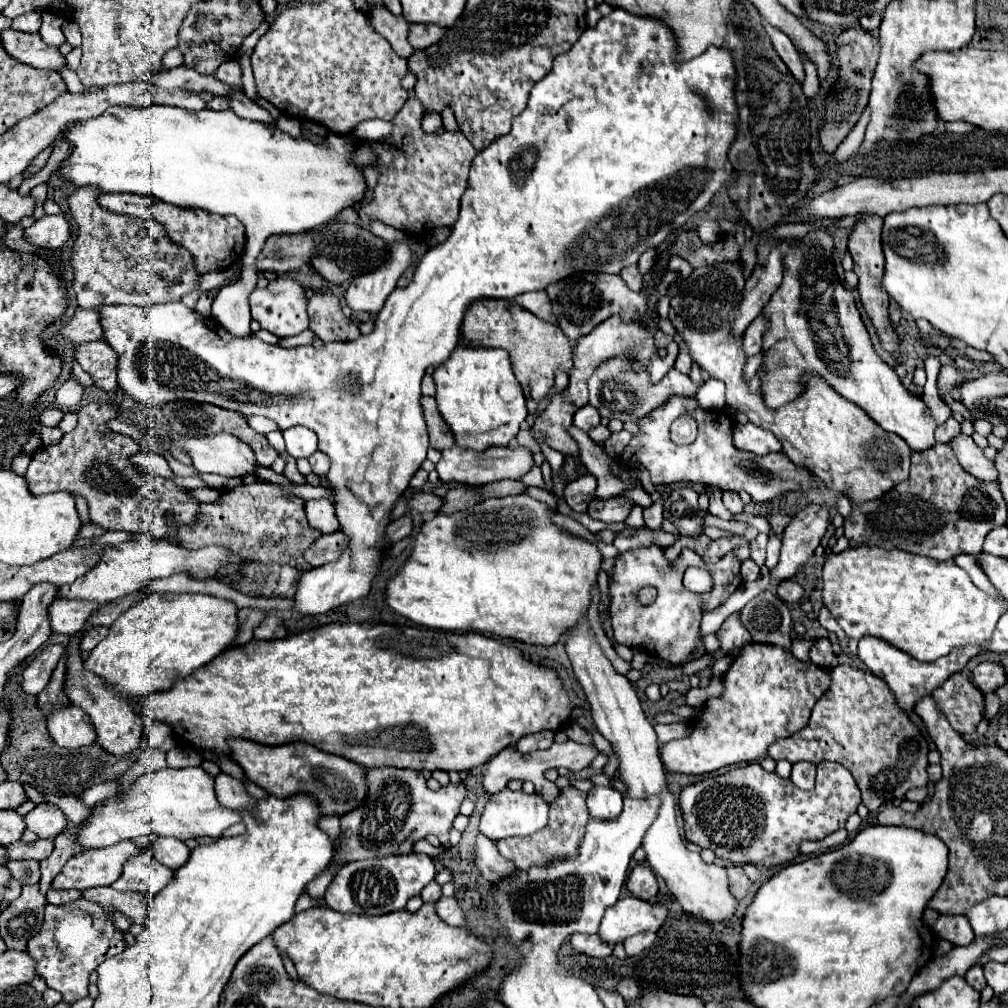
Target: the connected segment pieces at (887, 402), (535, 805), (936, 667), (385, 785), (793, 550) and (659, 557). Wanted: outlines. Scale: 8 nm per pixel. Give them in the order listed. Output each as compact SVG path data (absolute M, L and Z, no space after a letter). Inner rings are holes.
M816 229L810 235L806 235L802 249L792 251L784 259L784 283L778 287L778 291L772 295L768 307L762 311L770 319L770 329L764 335L764 367L766 375L762 377L762 393L768 407L780 407L792 399L796 399L802 389L804 373L818 373L824 377L840 395L846 399L858 403L866 413L884 429L890 433L900 435L912 451L926 451L928 447L936 445L934 433L938 429L936 419L928 411L926 403L914 395L908 393L908 389L900 383L898 375L890 365L886 365L874 351L868 331L860 319L860 313L856 309L852 293L840 283L834 265L832 265L832 237L826 229Z
M504 789L504 791L488 797L482 819L480 819L480 833L484 833L488 839L494 839L494 841L514 837L514 835L520 835L520 837L534 835L544 825L548 825L548 809L550 809L550 805L538 793L528 795L524 791Z
M864 635L864 639L858 641L858 657L862 659L862 663L880 679L884 679L888 683L888 687L892 689L892 693L896 695L898 705L910 713L914 709L914 703L918 699L922 699L924 695L930 695L938 685L942 685L950 675L962 671L968 661L972 657L976 657L980 653L980 647L964 647L964 649L954 649L950 655L944 655L932 663L922 663L916 661L914 657L910 657L906 651L898 651L898 647L888 645L886 641L880 641L878 637L868 637Z
M398 767L368 769L364 781L368 789L364 803L340 817L344 839L340 843L334 841L334 859L350 863L356 859L412 853L412 843L424 839L428 833L434 833L442 845L448 843L448 831L466 795L464 785L448 785L440 791L430 791L420 771Z
M810 505L790 521L782 533L780 561L768 573L772 585L778 585L796 575L796 571L814 555L814 549L820 545L826 527L828 511L822 505Z
M652 543L648 547L630 549L618 555L614 563L614 577L610 583L612 593L612 631L618 643L628 647L642 647L650 655L666 659L674 665L684 665L690 661L694 649L700 649L700 619L704 609L716 609L720 603L728 599L742 585L740 577L740 561L736 559L734 551L724 555L718 563L706 563L696 551L682 549L682 553L672 563L664 555L664 547ZM686 567L704 567L710 571L712 579L716 579L716 589L708 595L696 595L682 585L682 573ZM644 585L654 585L658 589L658 597L650 607L642 607L636 601L636 591Z

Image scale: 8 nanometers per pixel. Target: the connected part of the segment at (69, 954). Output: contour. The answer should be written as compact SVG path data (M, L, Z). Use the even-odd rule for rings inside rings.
M80 899L68 905L50 905L44 911L44 925L39 933L28 941L28 955L36 959L36 973L46 979L46 985L62 995L64 1001L76 1003L88 995L88 977L90 973L104 963L106 959L122 953L126 943L122 931L114 929L110 921L110 911ZM56 921L60 927L60 941L56 941Z

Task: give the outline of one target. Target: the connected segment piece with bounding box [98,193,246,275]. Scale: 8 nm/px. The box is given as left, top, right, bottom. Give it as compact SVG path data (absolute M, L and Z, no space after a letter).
M106 193L100 195L100 205L106 211L114 211L116 215L132 215L138 219L154 219L168 231L168 237L186 247L192 253L194 269L198 275L228 269L242 261L244 247L246 247L246 233L244 225L232 217L232 215L212 215L202 209L180 209L170 203L164 203L156 197L144 197L144 195L128 195L128 193Z

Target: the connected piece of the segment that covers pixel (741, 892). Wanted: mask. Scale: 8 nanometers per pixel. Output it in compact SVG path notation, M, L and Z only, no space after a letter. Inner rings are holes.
M728 865L726 871L728 871L728 883L730 883L730 889L732 889L732 895L734 895L736 899L744 899L744 895L746 895L748 889L752 887L752 881L744 875L742 867Z

